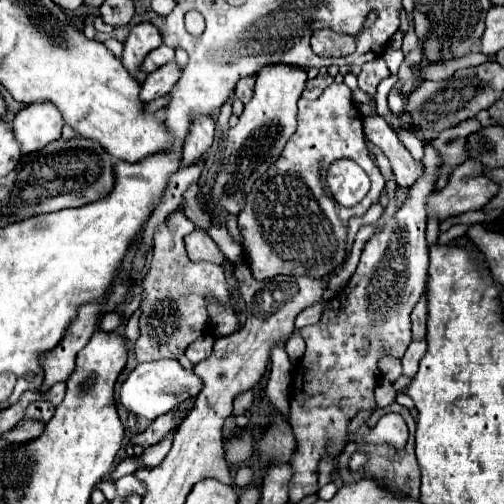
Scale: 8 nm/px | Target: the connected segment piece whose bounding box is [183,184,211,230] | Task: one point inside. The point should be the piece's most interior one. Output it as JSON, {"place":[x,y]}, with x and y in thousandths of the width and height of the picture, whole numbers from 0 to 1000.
{"place":[383,417]}

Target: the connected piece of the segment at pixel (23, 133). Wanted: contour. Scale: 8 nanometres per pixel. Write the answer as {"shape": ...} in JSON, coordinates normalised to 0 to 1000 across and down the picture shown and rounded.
{"shape":[[[65,202],[38,218],[26,238],[30,270],[42,286],[42,302],[69,302],[121,270],[125,230],[101,202]]]}

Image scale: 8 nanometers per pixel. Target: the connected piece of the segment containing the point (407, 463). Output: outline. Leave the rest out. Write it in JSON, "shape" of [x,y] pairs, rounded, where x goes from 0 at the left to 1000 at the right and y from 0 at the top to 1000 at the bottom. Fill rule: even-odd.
{"shape":[[[780,798],[780,802],[768,806],[768,810],[752,810],[752,813],[744,813],[744,821],[732,829],[732,849],[744,849],[744,841],[752,837],[752,829],[764,825],[764,821],[772,821],[772,817],[784,817],[784,821],[796,821],[796,825],[800,825],[800,833],[804,833],[808,845],[812,845],[812,873],[808,873],[808,881],[804,881],[800,893],[788,893],[788,889],[780,889],[780,885],[756,885],[756,889],[740,885],[740,889],[732,889],[732,917],[724,921],[720,940],[724,940],[724,944],[748,944],[748,952],[756,952],[756,956],[760,956],[764,964],[772,964],[776,972],[780,972],[780,964],[788,964],[780,976],[812,980],[815,988],[827,992],[827,988],[831,988],[831,921],[827,921],[827,909],[823,909],[823,833],[815,829],[812,813],[800,810],[800,806],[792,806],[788,798]]]}

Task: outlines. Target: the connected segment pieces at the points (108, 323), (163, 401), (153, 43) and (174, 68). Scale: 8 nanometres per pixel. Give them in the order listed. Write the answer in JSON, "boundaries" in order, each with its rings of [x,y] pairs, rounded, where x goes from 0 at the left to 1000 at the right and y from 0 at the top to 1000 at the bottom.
{"boundaries":[[[[220,619],[220,623],[204,627],[204,635],[200,635],[200,655],[208,655],[208,659],[224,659],[224,655],[232,655],[244,639],[248,639],[244,619]]],[[[308,714],[276,722],[248,762],[240,766],[240,802],[264,817],[272,829],[308,833],[319,821],[331,821],[351,802],[387,790],[403,770],[399,750],[383,734],[367,734],[351,714]]],[[[288,40],[288,44],[276,44],[260,56],[256,71],[252,71],[252,83],[248,83],[248,103],[244,103],[244,131],[264,147],[272,151],[276,143],[276,127],[284,123],[284,115],[308,99],[312,91],[319,91],[323,75],[315,67],[315,60],[308,56],[304,44]]],[[[347,119],[331,123],[331,127],[319,131],[315,139],[308,139],[300,151],[292,151],[292,159],[284,163],[280,194],[284,194],[288,202],[300,202],[300,198],[308,198],[312,190],[331,187],[331,183],[351,167],[355,155],[359,155],[359,135],[351,131],[351,123],[347,123]]]]}

